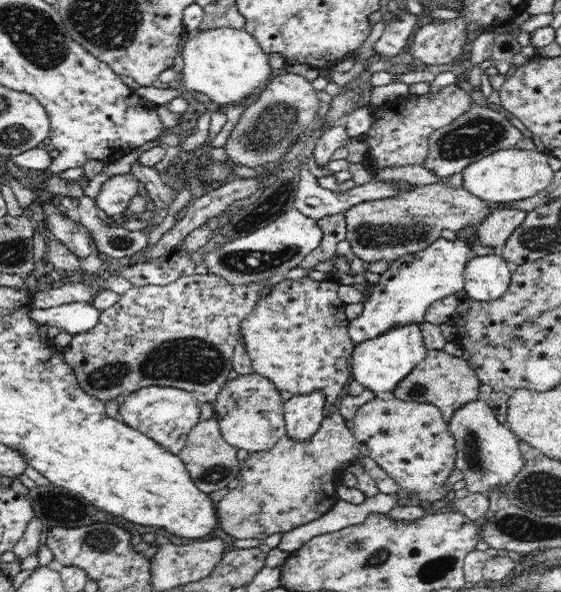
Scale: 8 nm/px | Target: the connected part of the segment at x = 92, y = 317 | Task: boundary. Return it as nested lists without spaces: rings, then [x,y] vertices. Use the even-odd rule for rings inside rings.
[[[92,300],[88,302],[70,302],[46,310],[35,308],[32,310],[32,319],[41,325],[62,329],[51,342],[58,350],[65,349],[76,334],[84,334],[94,330],[100,324],[102,311],[94,307]]]

